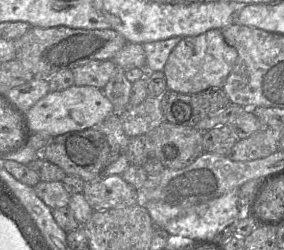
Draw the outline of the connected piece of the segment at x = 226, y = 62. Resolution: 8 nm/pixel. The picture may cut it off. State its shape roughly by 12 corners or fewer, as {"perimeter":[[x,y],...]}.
{"perimeter":[[222,30],[185,36],[163,73],[167,89],[222,88],[237,60]]}

